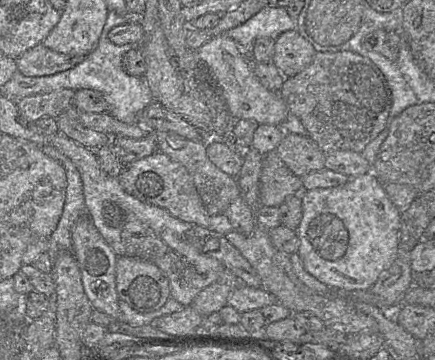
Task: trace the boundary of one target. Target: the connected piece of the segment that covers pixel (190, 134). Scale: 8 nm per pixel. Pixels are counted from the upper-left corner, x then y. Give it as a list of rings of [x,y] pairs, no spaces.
[[[152,101],[144,109],[140,123],[153,131],[172,131],[189,140],[203,141],[203,135],[196,127],[158,101]]]

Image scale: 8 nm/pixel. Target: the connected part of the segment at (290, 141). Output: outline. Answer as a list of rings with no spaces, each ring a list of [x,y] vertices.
[[[286,132],[275,151],[296,176],[326,168],[326,153],[309,136]]]

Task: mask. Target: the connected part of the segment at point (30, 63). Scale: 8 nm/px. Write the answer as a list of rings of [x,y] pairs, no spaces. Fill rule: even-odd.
[[[40,43],[21,54],[16,63],[24,76],[47,76],[73,68],[85,58],[56,52]]]

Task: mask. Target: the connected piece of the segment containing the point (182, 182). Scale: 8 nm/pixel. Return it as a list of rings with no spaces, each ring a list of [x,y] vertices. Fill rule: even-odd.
[[[159,150],[147,157],[124,164],[118,180],[123,189],[138,200],[163,208],[181,221],[209,227],[210,216],[187,169]]]

